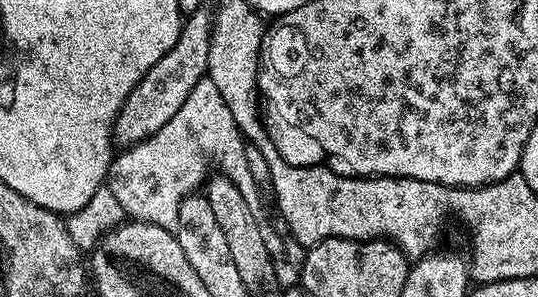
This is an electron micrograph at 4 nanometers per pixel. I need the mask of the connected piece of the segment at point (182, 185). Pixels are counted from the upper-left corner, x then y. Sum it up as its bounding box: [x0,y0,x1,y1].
[106,77,260,232]

